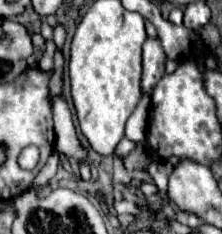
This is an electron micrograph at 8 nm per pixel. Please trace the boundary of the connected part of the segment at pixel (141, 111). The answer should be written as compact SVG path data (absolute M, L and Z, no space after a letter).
M144 95L144 97L140 99L140 103L138 103L136 111L132 113L132 117L130 117L126 123L124 133L125 137L135 143L145 142L147 137L149 116L150 97L148 97L148 95Z

